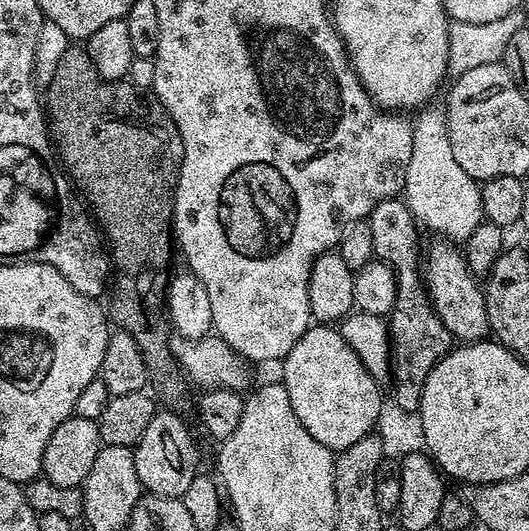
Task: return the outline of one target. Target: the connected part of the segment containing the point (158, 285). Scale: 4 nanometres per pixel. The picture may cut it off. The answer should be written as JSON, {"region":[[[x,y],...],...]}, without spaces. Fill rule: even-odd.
{"region":[[[73,44],[66,48],[57,60],[57,67],[48,75],[49,98],[47,94],[47,129],[51,135],[51,141],[56,153],[59,155],[60,165],[63,167],[66,175],[71,179],[74,187],[76,187],[78,191],[83,192],[84,201],[87,203],[88,209],[95,215],[96,225],[103,231],[103,238],[107,243],[108,253],[111,255],[111,294],[113,290],[113,299],[110,300],[109,306],[107,305],[108,317],[115,323],[116,329],[125,330],[131,336],[131,340],[135,340],[135,344],[139,344],[139,352],[143,352],[143,364],[147,368],[147,376],[149,377],[148,385],[151,387],[151,390],[153,386],[154,391],[152,390],[152,393],[159,399],[160,405],[164,407],[166,411],[185,416],[188,415],[187,412],[189,409],[191,409],[191,411],[194,409],[195,402],[193,398],[192,400],[189,399],[189,388],[191,388],[191,386],[187,381],[186,375],[183,373],[183,367],[178,355],[175,353],[174,348],[172,350],[172,348],[169,347],[171,323],[169,321],[169,303],[167,301],[167,291],[171,277],[171,269],[169,270],[169,238],[171,242],[171,223],[173,222],[177,181],[181,175],[181,165],[185,159],[185,149],[183,148],[181,133],[173,117],[166,112],[165,107],[162,106],[160,102],[154,100],[152,97],[146,96],[128,80],[112,82],[106,78],[101,78],[95,68],[95,64],[91,64],[88,49],[81,47],[80,50],[77,46],[80,45]]]}

